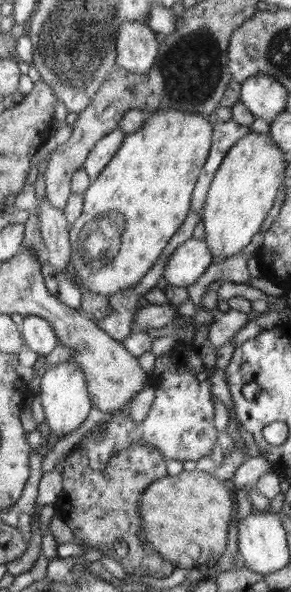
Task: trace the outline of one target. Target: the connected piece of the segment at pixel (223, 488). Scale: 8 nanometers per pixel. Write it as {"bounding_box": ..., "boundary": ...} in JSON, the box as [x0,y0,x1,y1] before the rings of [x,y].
{"bounding_box":[138,469,237,571],"boundary":[[[194,469],[183,471],[177,476],[167,475],[155,480],[142,492],[138,506],[143,524],[142,534],[153,550],[174,564],[177,569],[191,571],[197,568],[205,571],[209,566],[218,564],[221,555],[226,551],[229,523],[235,518],[237,501],[235,490],[227,482],[215,478],[213,474]]]}

